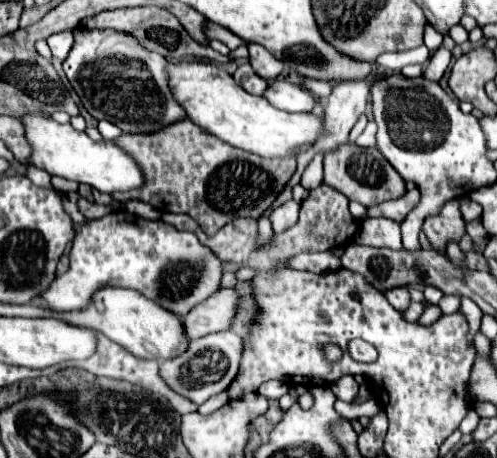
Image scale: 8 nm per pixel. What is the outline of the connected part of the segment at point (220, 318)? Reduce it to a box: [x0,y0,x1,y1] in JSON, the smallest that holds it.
[181,288,237,340]

